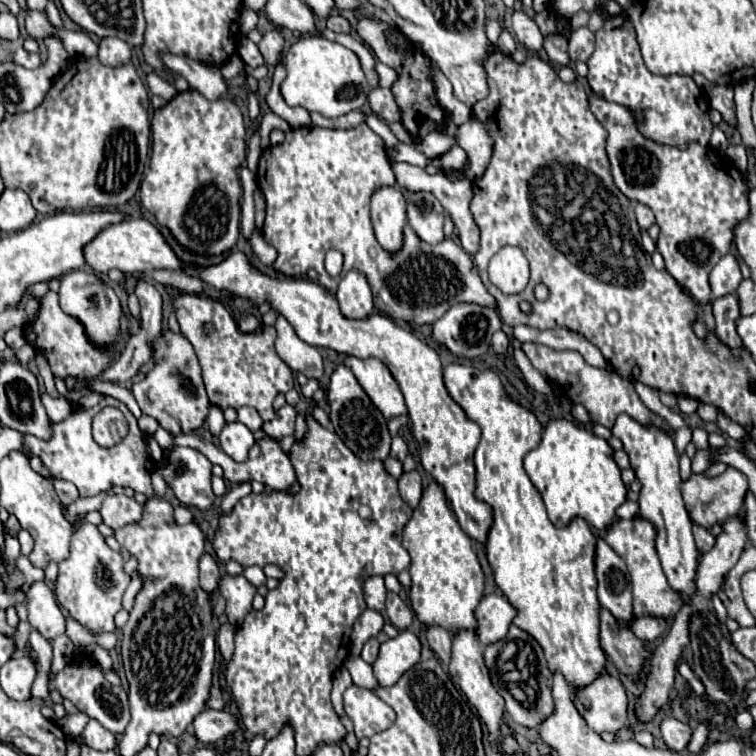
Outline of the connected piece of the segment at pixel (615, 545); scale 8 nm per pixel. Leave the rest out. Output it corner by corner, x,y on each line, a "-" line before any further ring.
634,517
630,521
618,521
608,527
604,541
624,559
630,575
632,575
632,607
634,607
634,617
662,617
666,621
672,621
676,613
680,611
684,599
680,597
678,591
670,589
670,583
662,571
658,553
656,553
656,531
654,525
648,519

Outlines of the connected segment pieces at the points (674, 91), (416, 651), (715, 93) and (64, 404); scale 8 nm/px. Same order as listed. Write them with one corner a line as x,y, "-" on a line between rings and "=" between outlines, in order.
626,15
608,17
604,27
596,31
596,49
588,59
588,69
590,73
586,79
592,93
624,105
634,115
636,127
646,139
672,147
688,147
692,141
698,141
704,147
708,145
714,125
708,117
710,107
706,93
692,81
692,77
664,77
650,73
642,61
634,27
=
404,629
394,639
388,639
380,645
380,655
376,659
374,675
382,687
394,685
410,667
420,661
420,639
=
712,87
708,93
710,107
720,111
722,119
730,125
736,127
736,113
734,113
734,91
732,87
=
47,392
41,395
41,401
46,407
46,413
48,413
48,417
52,419
52,421
62,421
62,419
66,419
70,413
72,413
72,403
66,399
66,397
62,397
62,395
58,395
58,397
52,397
52,395
48,395

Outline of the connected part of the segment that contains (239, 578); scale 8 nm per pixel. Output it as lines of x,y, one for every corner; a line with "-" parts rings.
224,573
216,591
226,599
226,617
228,617
228,621
232,625
240,625
242,619
252,609
252,597
256,595
256,587
250,585
244,579
244,575

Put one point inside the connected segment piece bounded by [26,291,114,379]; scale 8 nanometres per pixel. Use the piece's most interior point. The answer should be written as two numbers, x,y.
62,338

